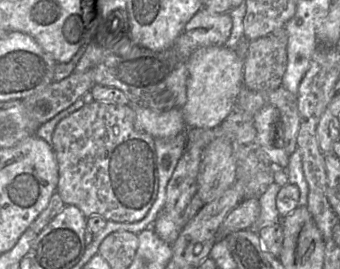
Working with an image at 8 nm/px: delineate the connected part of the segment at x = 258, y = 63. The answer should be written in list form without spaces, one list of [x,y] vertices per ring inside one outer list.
[[[285,27],[249,41],[244,58],[244,85],[255,91],[271,91],[282,84],[287,69],[288,36]]]

